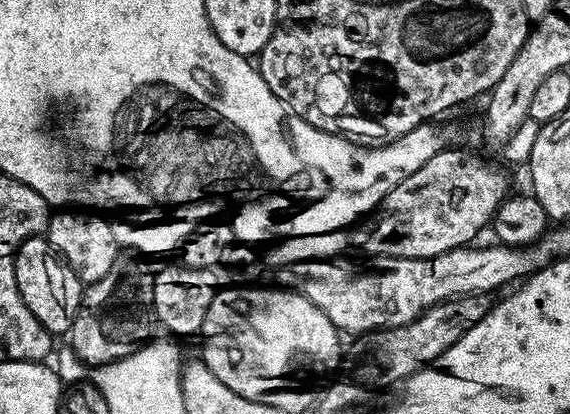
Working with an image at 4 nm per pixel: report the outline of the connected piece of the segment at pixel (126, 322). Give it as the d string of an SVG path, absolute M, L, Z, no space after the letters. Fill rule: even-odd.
M119 257L115 265L111 265L111 273L84 288L81 308L67 339L73 352L86 365L117 363L121 359L128 359L154 338L153 327L158 326L153 304L154 272L149 271L144 258L133 258L137 259Z

